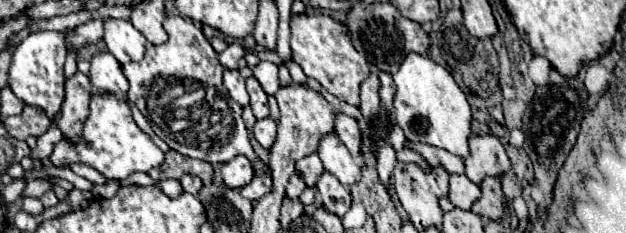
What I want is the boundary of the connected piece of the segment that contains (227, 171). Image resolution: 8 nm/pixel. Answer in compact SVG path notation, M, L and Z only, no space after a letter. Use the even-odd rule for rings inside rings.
M242 155L224 163L222 169L222 179L224 179L224 185L230 187L230 189L242 189L244 185L248 185L254 177L254 169L250 165L248 159L244 159Z

